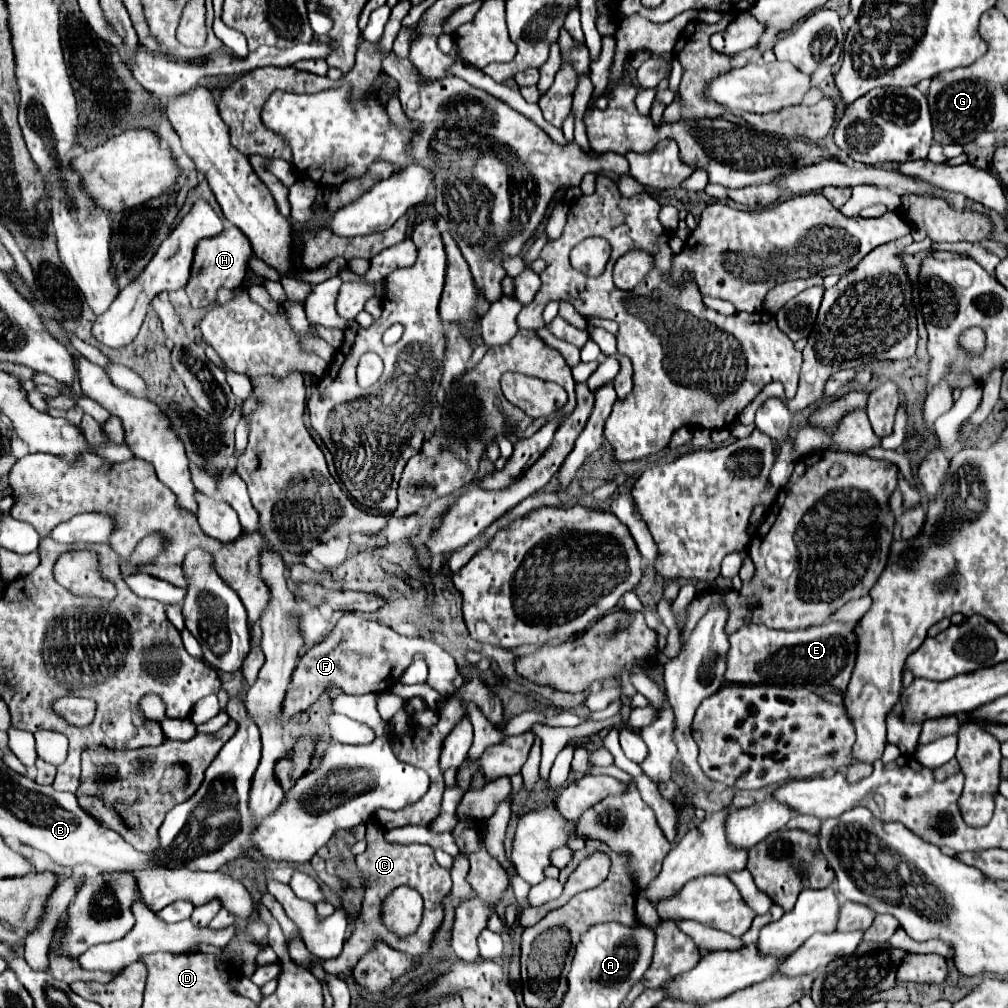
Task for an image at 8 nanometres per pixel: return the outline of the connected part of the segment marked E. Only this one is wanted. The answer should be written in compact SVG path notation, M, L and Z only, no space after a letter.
M828 621L824 625L798 629L798 631L776 631L768 629L764 625L744 625L730 637L730 651L728 651L728 671L726 679L732 683L768 683L768 685L830 685L838 691L844 691L848 687L852 669L854 669L854 633L850 625Z

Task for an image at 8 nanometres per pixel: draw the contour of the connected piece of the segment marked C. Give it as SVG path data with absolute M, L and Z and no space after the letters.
M376 821L368 823L366 841L368 841L368 849L360 857L356 857L360 879L364 883L364 901L362 901L360 921L356 923L350 939L346 941L342 955L338 959L320 963L328 973L338 975L342 979L352 977L352 971L354 971L356 963L360 961L360 957L364 957L364 953L372 951L376 941L388 941L388 931L378 925L380 923L380 903L388 895L388 891L392 891L398 885L410 885L424 897L424 917L422 917L422 923L420 923L418 931L412 937L408 937L404 941L398 941L396 947L392 947L392 949L396 949L400 953L408 953L412 957L422 957L424 953L428 953L432 949L434 933L442 925L442 919L444 919L444 903L442 901L452 889L450 871L442 869L436 863L434 849L430 845L418 845L418 843L396 845L396 843L388 843L384 839L382 829L376 827Z

